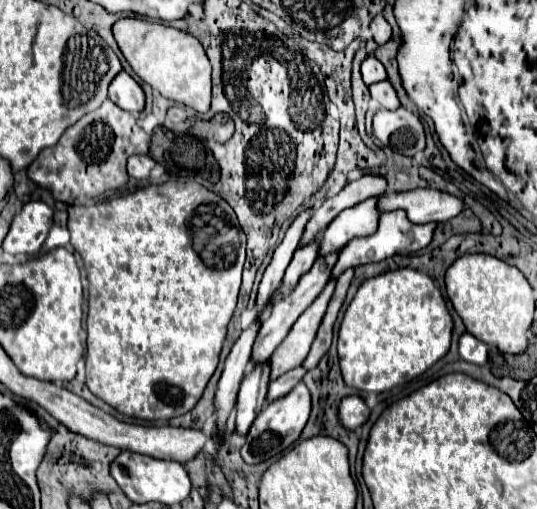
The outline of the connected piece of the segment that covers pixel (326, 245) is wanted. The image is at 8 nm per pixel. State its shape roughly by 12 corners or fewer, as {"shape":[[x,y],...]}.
{"shape":[[376,199],[342,211],[322,233],[318,257],[378,227]]}

